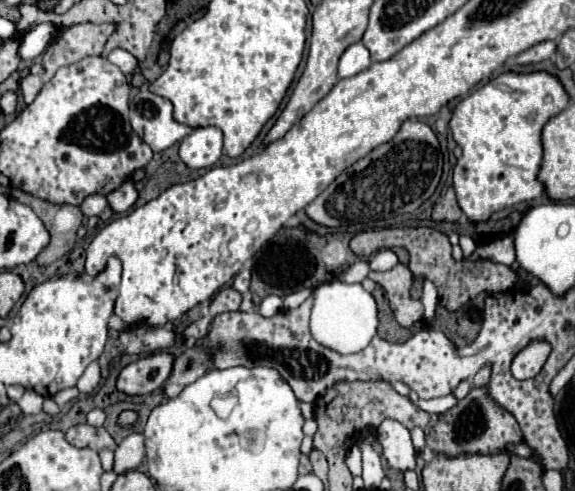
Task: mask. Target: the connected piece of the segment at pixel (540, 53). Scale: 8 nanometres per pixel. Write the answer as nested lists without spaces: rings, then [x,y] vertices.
[[[545,40],[545,42],[539,42],[539,44],[531,46],[529,50],[517,54],[515,62],[517,64],[535,64],[535,62],[541,62],[541,60],[551,58],[553,52],[555,52],[555,42],[553,40]]]

